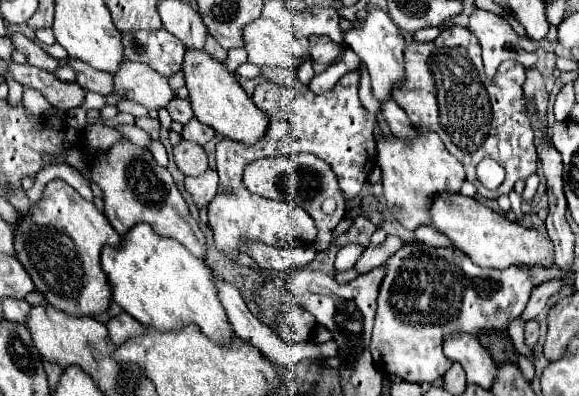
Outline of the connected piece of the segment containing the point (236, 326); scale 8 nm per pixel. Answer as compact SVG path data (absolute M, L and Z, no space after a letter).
M203 259L203 261L205 261L205 265L213 271L215 287L217 287L217 291L219 291L219 299L221 299L221 303L223 303L225 311L227 311L229 323L233 325L233 331L237 331L241 339L245 339L245 341L249 341L253 347L257 347L257 349L259 349L259 351L261 351L269 361L273 361L273 363L277 363L277 365L283 365L283 367L285 367L285 365L295 365L295 363L299 363L299 361L303 361L303 359L337 356L337 344L333 340L323 344L315 344L313 341L305 341L305 343L299 343L299 345L289 345L289 343L281 341L275 333L271 333L271 329L269 329L267 325L259 323L259 321L251 315L251 311L247 309L247 305L245 305L245 303L243 303L243 299L241 299L239 289L237 289L235 285L231 285L229 281L225 281L225 279L219 275L219 271L217 271L217 269L207 261L207 259Z

